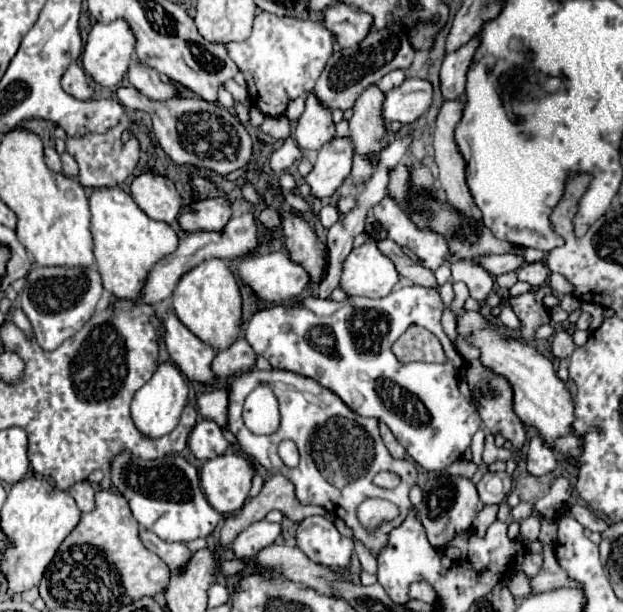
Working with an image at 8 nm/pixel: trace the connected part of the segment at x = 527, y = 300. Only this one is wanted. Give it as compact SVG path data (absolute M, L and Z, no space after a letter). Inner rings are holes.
M527 291L519 297L507 297L503 303L509 303L521 321L521 339L531 341L539 325L549 323L549 313L543 305L543 291Z

